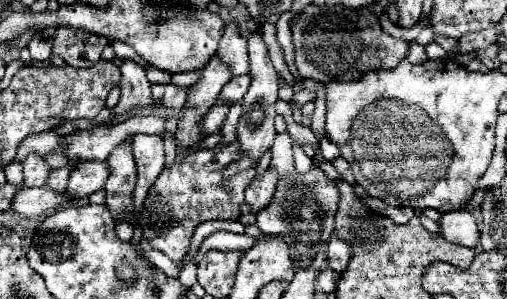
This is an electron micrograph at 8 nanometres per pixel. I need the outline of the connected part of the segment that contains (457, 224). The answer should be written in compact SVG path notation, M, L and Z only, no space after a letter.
M450 211L442 215L440 221L440 235L456 245L462 247L476 247L480 241L480 231L476 227L476 219L468 211Z

